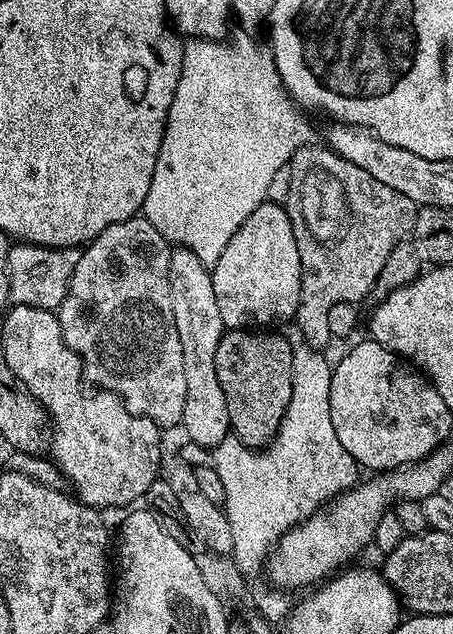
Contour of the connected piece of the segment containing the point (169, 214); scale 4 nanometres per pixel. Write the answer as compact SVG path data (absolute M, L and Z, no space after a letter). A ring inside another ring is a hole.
M190 39L183 44L182 70L180 79L176 83L176 95L172 99L166 116L166 133L160 143L156 171L152 171L152 183L148 187L148 195L140 210L141 216L146 217L148 223L152 223L152 227L156 227L156 231L160 231L160 235L166 242L171 246L192 251L192 255L196 255L196 259L200 259L200 263L204 263L207 267L212 267L217 263L220 255L224 255L224 247L228 247L228 239L232 239L232 235L236 235L236 231L240 231L244 219L248 219L248 215L252 215L252 211L256 211L256 207L260 207L262 202L267 200L268 183L272 183L276 171L289 166L296 150L305 145L315 144L320 137L319 130L317 133L302 118L303 110L299 108L294 98L287 94L278 69L274 65L273 56L261 57L260 54L254 53L254 45L250 41L238 41L235 45L226 44L225 40L204 41L201 39Z

